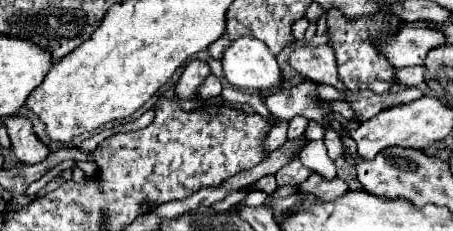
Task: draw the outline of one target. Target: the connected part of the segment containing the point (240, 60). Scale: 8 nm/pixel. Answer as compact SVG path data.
M243 36L235 40L221 60L227 80L237 88L253 88L259 92L277 88L283 84L281 68L275 56L265 48L265 42Z

